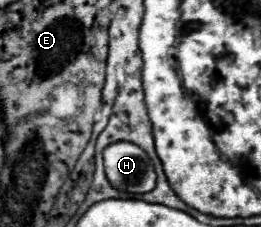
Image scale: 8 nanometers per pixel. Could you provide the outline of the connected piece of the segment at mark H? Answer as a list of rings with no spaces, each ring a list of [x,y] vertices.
[[[118,141],[104,149],[106,177],[112,187],[138,195],[152,191],[156,185],[156,171],[146,151],[130,141]]]

